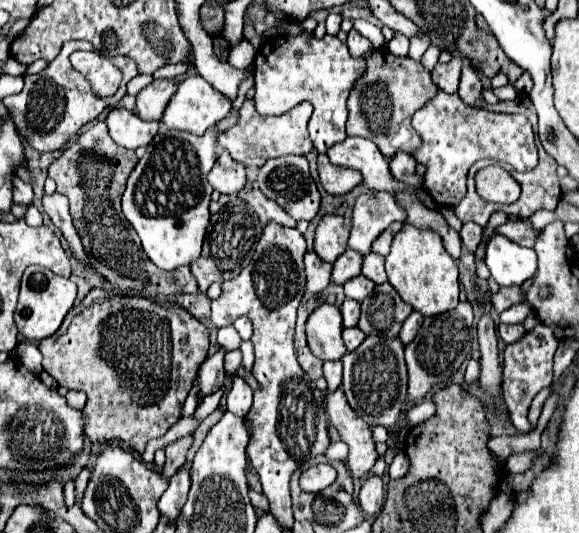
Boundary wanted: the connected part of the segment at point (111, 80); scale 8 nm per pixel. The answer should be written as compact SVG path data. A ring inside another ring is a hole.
M75 52L71 56L71 64L91 82L97 96L111 96L117 92L121 84L121 72L111 60L97 52Z

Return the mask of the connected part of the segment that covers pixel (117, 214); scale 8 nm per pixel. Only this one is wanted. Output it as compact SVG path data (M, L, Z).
M97 122L49 166L49 176L57 182L57 192L69 198L73 224L81 236L89 264L95 268L95 272L101 272L101 276L111 282L113 288L121 288L119 284L123 282L125 290L137 290L149 296L177 296L183 292L195 294L197 282L189 272L189 266L165 272L151 264L139 244L137 232L121 212L123 188L137 162L135 150L117 146L107 134L105 122Z

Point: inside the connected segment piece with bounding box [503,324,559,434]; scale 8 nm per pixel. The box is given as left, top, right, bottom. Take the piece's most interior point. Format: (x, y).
(528, 364)

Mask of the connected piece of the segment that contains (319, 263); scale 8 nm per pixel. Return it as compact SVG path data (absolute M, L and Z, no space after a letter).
M315 252L305 254L305 272L307 272L307 290L319 294L331 282L331 264L321 260Z

